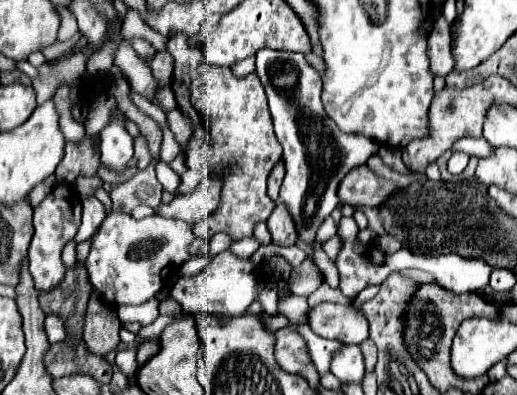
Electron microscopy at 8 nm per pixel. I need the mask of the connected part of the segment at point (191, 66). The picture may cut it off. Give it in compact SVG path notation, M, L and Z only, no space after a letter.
M173 34L167 40L167 52L173 56L175 66L171 88L179 110L187 114L193 128L185 146L185 158L201 156L209 178L221 182L219 208L201 222L195 222L193 232L203 240L219 232L241 240L253 236L255 224L267 220L275 208L275 202L267 196L267 176L281 158L281 144L273 132L273 118L257 74L237 78L231 68L207 66L201 48L189 40L187 34Z

